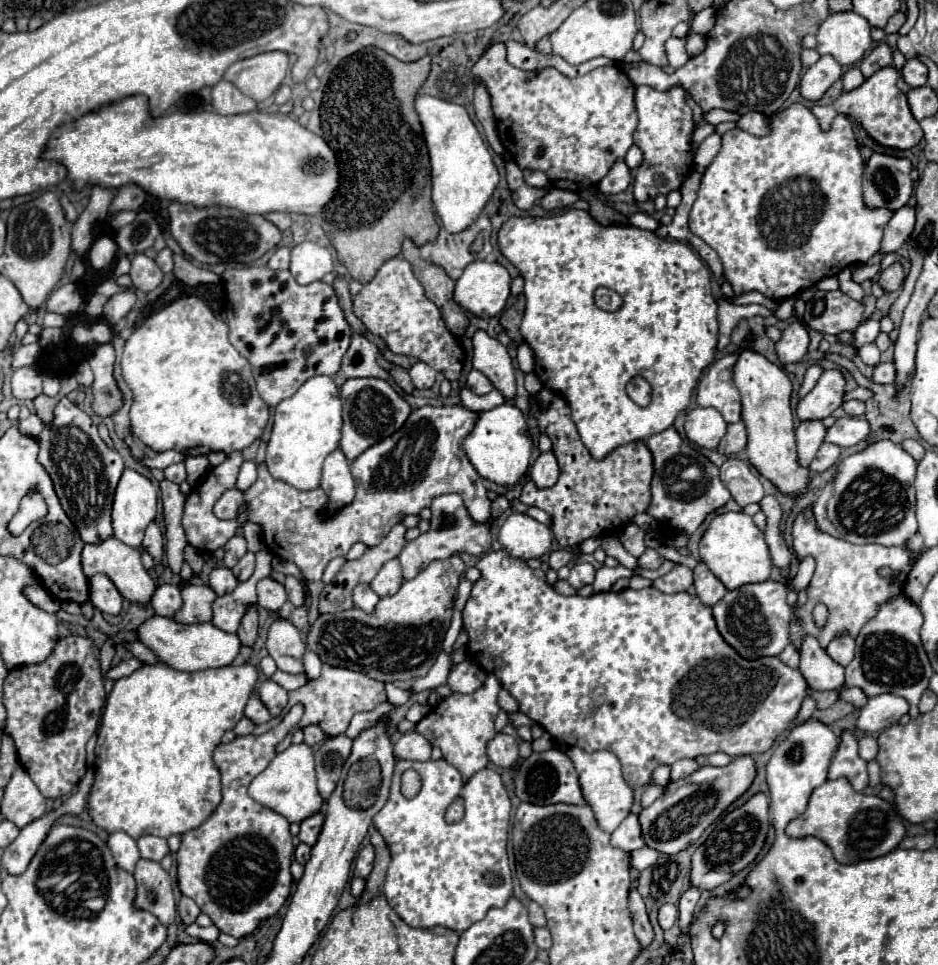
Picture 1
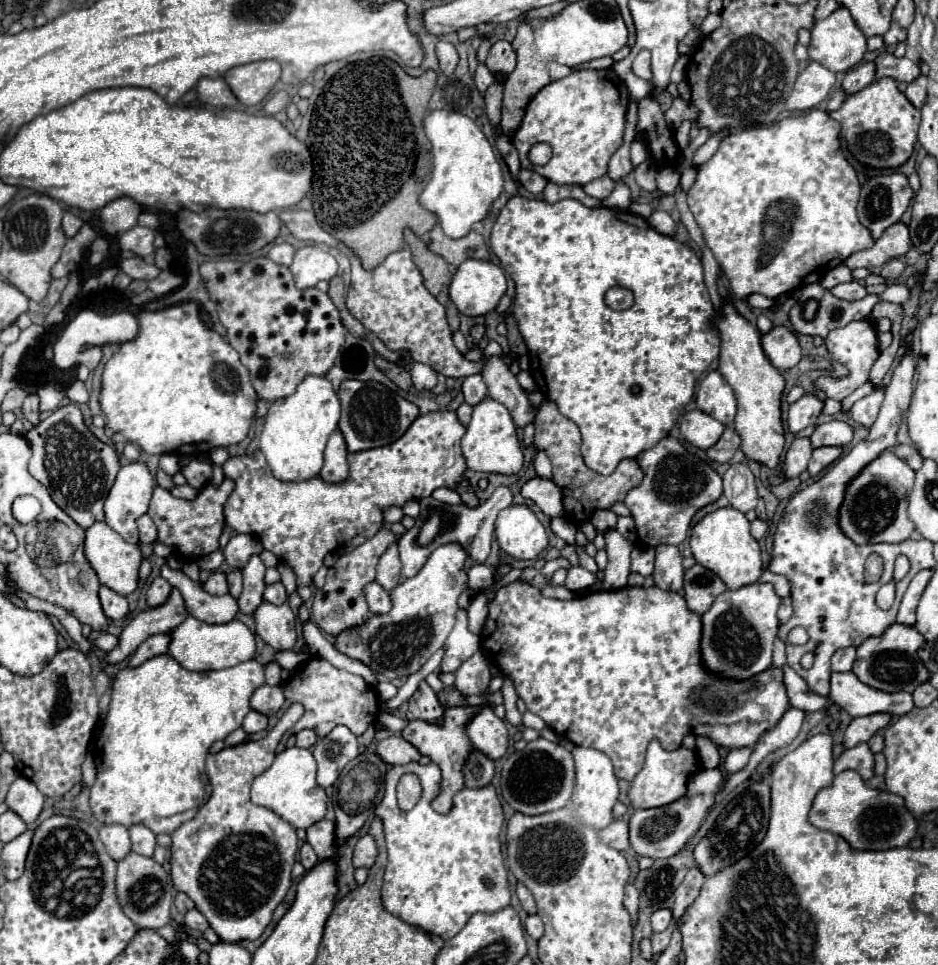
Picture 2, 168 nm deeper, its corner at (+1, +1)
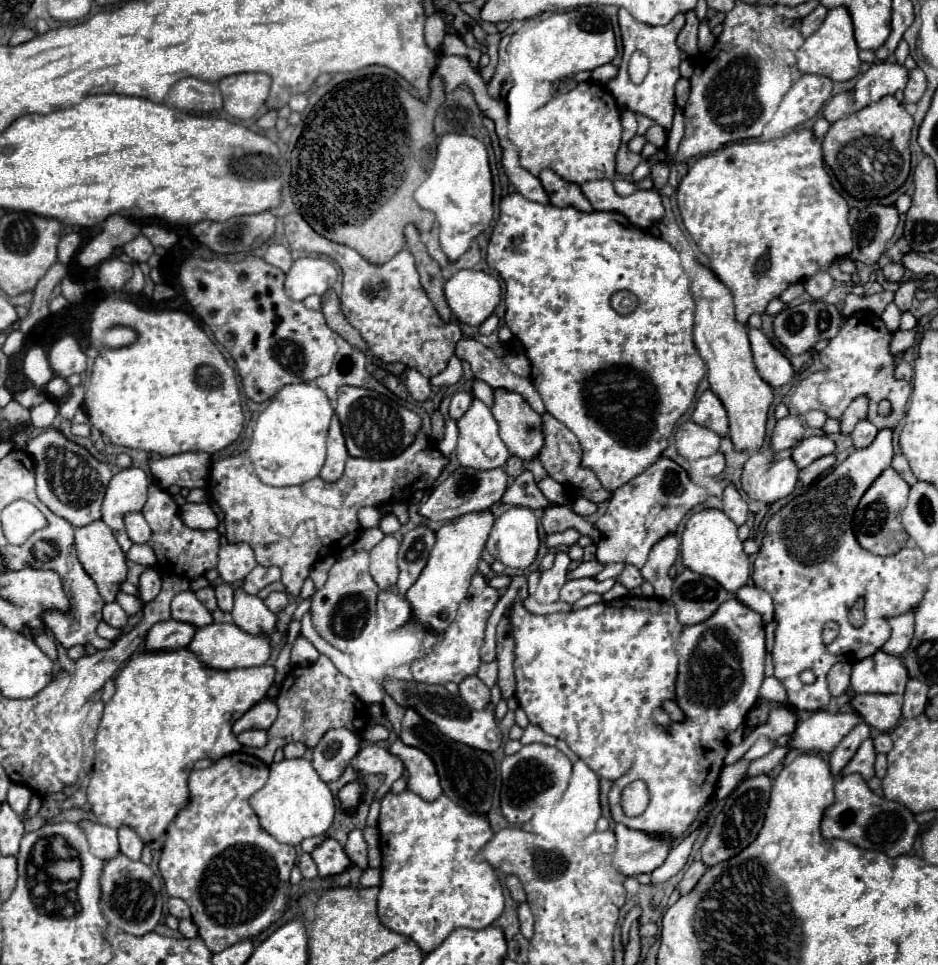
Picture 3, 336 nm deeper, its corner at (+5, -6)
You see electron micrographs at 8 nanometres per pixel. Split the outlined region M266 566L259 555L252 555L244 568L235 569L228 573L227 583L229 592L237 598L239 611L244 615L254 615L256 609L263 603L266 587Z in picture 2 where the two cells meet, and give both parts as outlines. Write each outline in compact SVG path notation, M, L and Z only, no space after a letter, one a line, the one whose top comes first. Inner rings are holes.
M252 555L248 563L242 568L243 588L241 595L237 597L239 611L244 615L254 615L256 609L263 603L263 594L266 587L266 566L259 555Z
M235 569L231 571L231 573L228 573L227 583L229 586L229 592L234 596L234 598L241 595L243 588L243 573L241 569Z

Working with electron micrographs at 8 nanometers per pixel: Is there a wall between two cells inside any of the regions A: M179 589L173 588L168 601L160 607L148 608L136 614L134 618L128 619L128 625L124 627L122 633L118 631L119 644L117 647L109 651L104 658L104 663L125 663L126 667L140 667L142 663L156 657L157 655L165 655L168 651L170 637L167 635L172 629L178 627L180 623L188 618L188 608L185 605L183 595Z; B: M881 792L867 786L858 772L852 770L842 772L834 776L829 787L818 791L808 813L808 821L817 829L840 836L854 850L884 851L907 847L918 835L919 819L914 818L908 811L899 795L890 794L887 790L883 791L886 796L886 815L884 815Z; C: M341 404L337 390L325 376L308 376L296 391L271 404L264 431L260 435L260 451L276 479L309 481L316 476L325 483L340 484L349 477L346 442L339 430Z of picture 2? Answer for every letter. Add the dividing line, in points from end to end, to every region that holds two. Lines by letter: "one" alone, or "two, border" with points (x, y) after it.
A: two, border (166, 634), (158, 633), (148, 636), (131, 653), (125, 663)
B: one
C: two, border (338, 430), (326, 441), (319, 475)

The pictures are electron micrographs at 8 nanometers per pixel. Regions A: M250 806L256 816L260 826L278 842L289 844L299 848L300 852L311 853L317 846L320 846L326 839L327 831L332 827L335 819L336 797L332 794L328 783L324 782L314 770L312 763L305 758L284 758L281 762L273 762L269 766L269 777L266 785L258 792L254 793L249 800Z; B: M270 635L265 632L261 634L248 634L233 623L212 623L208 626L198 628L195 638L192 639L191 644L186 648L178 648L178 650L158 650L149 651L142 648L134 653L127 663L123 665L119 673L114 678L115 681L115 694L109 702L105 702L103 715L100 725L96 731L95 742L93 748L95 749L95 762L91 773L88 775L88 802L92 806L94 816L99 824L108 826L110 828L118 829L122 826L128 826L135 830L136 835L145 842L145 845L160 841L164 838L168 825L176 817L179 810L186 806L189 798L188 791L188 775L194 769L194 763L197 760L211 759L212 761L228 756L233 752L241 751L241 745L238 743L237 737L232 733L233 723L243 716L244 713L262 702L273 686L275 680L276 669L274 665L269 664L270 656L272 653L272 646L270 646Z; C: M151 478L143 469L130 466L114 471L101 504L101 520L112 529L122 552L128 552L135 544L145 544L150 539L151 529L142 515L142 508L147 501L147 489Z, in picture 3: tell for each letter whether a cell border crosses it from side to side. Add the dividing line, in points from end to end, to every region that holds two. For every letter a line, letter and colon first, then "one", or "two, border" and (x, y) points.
A: two, border (325, 834), (306, 837), (298, 847)
B: two, border (186, 647), (205, 665), (215, 669), (232, 669), (267, 663)
C: two, border (140, 511), (129, 511), (123, 516), (125, 533), (133, 542)

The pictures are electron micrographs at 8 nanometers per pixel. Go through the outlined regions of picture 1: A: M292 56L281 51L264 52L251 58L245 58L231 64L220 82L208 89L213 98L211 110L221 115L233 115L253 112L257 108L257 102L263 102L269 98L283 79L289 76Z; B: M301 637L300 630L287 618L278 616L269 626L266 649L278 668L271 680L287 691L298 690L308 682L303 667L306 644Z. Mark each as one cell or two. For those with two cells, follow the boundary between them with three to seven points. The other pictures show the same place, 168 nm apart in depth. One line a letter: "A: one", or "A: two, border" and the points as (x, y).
A: two, border (223, 79), (232, 83), (256, 102)
B: two, border (278, 669), (288, 673), (303, 673)

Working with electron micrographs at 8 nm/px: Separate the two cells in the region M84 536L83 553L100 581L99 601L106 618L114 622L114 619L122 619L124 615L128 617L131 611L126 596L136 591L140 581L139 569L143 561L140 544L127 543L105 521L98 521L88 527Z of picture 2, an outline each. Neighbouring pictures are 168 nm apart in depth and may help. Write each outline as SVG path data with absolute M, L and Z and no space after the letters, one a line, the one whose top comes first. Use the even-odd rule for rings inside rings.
M98 521L88 527L84 536L83 553L94 572L96 572L100 584L123 596L128 596L128 594L136 591L140 581L140 564L143 561L140 544L127 543L105 521Z
M101 585L99 588L99 601L110 622L114 622L114 619L122 619L124 615L128 617L131 613L126 596L119 595L105 585Z

